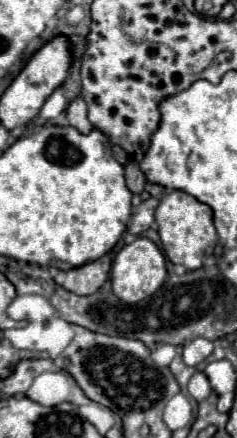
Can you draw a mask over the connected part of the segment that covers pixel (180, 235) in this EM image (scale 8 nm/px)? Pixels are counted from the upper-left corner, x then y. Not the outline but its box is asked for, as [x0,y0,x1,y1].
[155,190,217,270]

